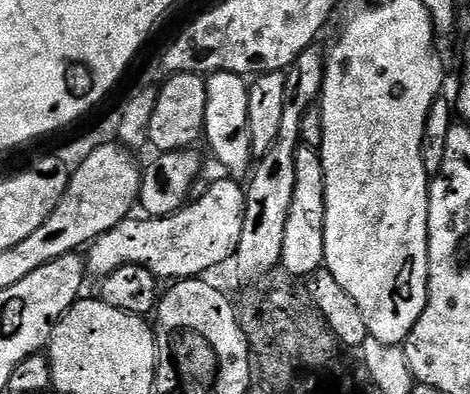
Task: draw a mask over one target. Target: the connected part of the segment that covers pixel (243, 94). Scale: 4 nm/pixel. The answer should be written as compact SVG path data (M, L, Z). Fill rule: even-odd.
M214 72L205 79L206 118L203 139L208 140L208 148L216 155L216 160L225 168L225 173L247 173L253 167L254 157L250 142L250 98L249 81L233 72Z

